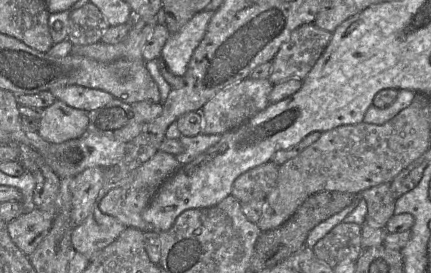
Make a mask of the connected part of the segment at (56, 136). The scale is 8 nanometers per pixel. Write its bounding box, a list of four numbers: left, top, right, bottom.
[37,100,88,143]

